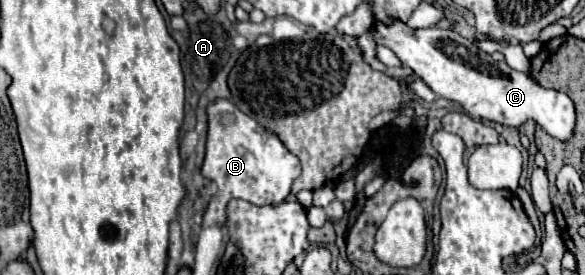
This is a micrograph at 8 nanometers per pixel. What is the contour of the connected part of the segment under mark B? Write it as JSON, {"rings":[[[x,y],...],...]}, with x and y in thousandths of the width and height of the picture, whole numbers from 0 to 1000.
{"rings":[[[369,360],[356,375],[356,513],[345,636],[369,658],[373,702],[362,716],[349,775],[349,818],[379,811],[393,724],[417,724],[431,745],[482,738],[499,687],[503,651],[513,636],[513,585],[499,564],[475,498],[455,484],[431,425],[417,418],[400,375]]]}

